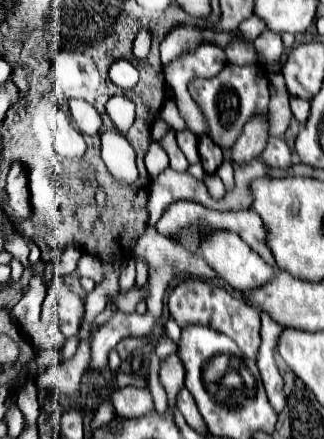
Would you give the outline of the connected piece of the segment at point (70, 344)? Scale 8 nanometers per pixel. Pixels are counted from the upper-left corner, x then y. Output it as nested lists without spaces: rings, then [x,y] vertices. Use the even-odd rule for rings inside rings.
[[[78,334],[71,338],[68,338],[64,344],[64,347],[59,352],[62,358],[62,363],[71,359],[78,349]]]

